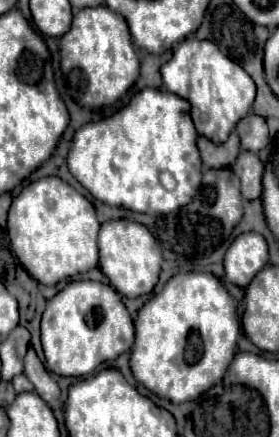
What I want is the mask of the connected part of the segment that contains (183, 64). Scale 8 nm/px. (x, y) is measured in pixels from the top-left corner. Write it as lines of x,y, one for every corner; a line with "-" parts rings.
187,37
177,43
173,49
173,57
161,67
161,75
165,89
191,103
191,119
199,135
205,135
215,143
227,141
231,129
241,117
251,111
255,99
255,83
247,75
247,71
231,61
227,55
223,55
211,41

